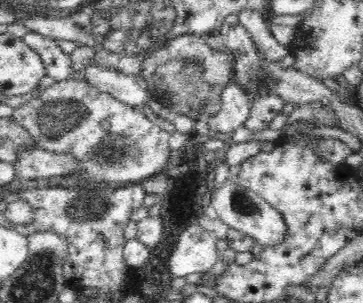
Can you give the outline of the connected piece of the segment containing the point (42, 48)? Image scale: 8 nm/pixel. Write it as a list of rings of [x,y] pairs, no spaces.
[[[29,31],[22,40],[40,54],[46,66],[47,75],[52,79],[61,82],[74,77],[70,54],[62,51],[57,40],[32,31]]]

